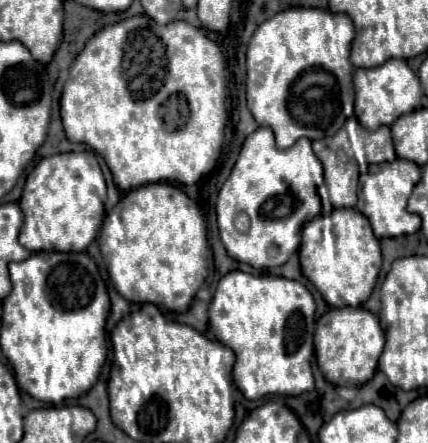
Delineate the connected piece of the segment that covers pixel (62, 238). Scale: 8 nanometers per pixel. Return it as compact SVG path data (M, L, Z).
M82 151L44 157L32 169L20 199L20 209L24 213L20 243L26 249L66 253L88 249L104 219L104 205L92 185L94 167L100 167L94 153Z

